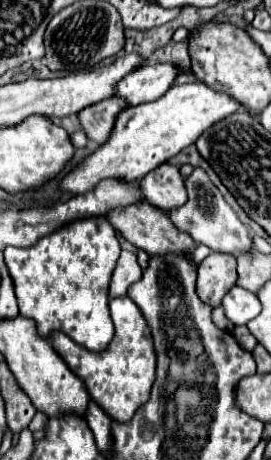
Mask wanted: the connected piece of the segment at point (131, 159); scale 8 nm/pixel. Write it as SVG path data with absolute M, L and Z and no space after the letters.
M191 82L181 86L175 84L153 102L123 108L117 116L109 140L103 142L93 154L83 158L83 162L73 166L71 172L61 180L59 190L77 196L93 190L99 182L109 178L137 182L147 172L151 172L153 168L157 168L159 164L167 162L171 156L179 154L183 148L193 144L201 136L201 132L207 130L211 124L227 118L239 108L239 102L235 102L223 92L219 94L207 88L203 82Z

